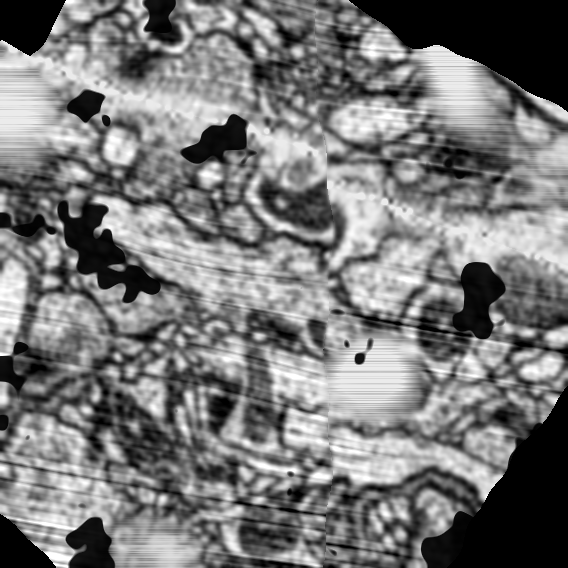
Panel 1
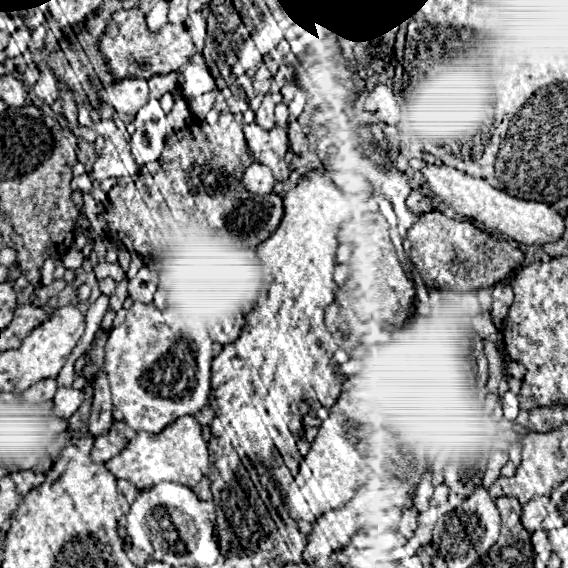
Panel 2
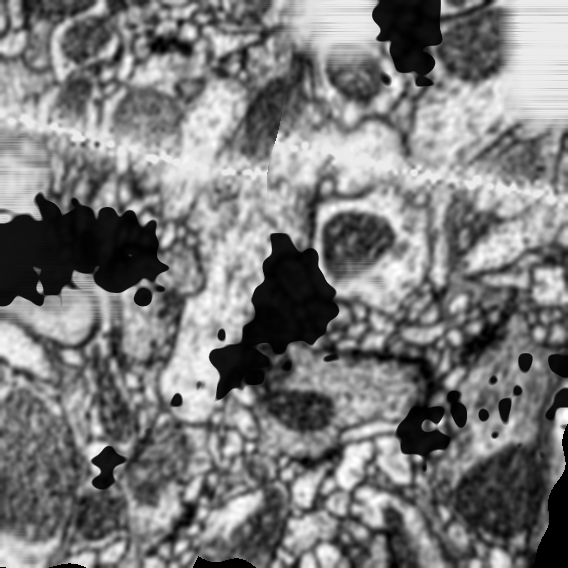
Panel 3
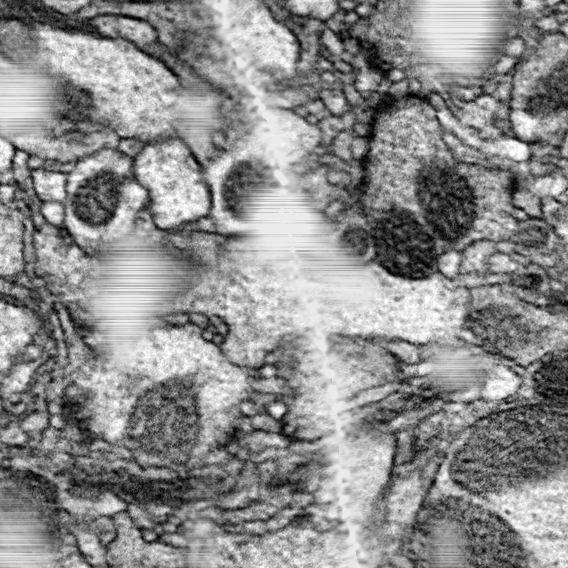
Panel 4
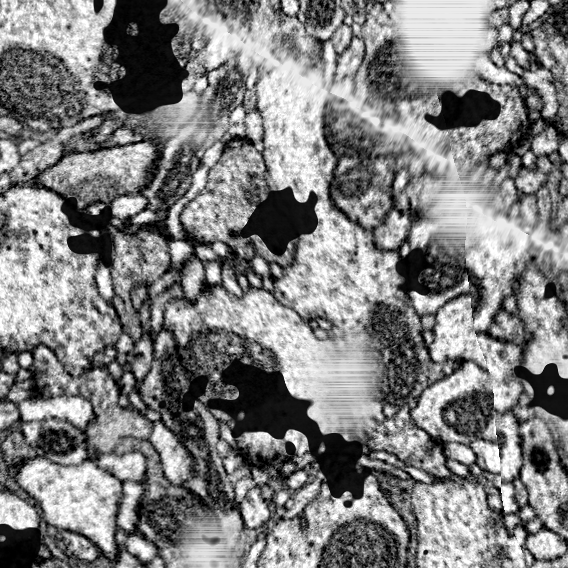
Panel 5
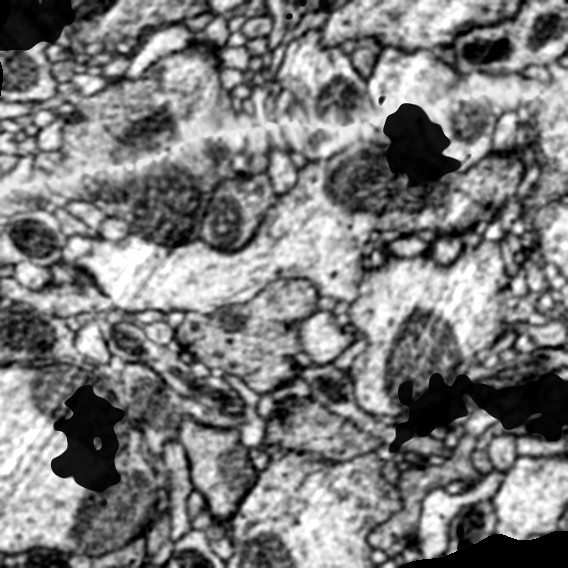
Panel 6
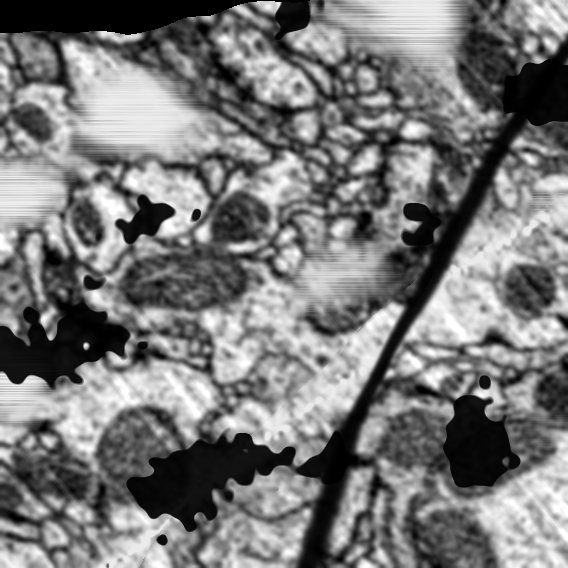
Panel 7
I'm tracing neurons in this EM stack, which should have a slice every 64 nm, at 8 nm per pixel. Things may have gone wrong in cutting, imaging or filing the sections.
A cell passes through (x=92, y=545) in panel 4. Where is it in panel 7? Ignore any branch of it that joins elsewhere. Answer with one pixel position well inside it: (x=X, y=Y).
(x=54, y=536)

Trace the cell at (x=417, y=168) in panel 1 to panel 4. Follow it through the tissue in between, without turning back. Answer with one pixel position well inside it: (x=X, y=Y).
(x=212, y=70)

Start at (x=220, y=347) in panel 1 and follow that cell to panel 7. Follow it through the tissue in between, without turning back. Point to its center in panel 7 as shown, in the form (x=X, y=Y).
(x=136, y=428)

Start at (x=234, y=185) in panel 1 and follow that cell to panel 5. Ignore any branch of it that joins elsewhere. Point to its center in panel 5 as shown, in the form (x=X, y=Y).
(x=419, y=193)

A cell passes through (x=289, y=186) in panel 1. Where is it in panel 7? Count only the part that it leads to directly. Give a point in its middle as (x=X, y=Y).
(x=246, y=217)

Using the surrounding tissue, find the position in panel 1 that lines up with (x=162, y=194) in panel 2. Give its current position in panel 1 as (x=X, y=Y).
(x=202, y=84)

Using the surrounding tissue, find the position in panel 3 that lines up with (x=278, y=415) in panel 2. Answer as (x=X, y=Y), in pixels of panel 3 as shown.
(x=254, y=196)

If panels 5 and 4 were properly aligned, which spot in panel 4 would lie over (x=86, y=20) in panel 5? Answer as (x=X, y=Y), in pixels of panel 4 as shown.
(x=536, y=491)

